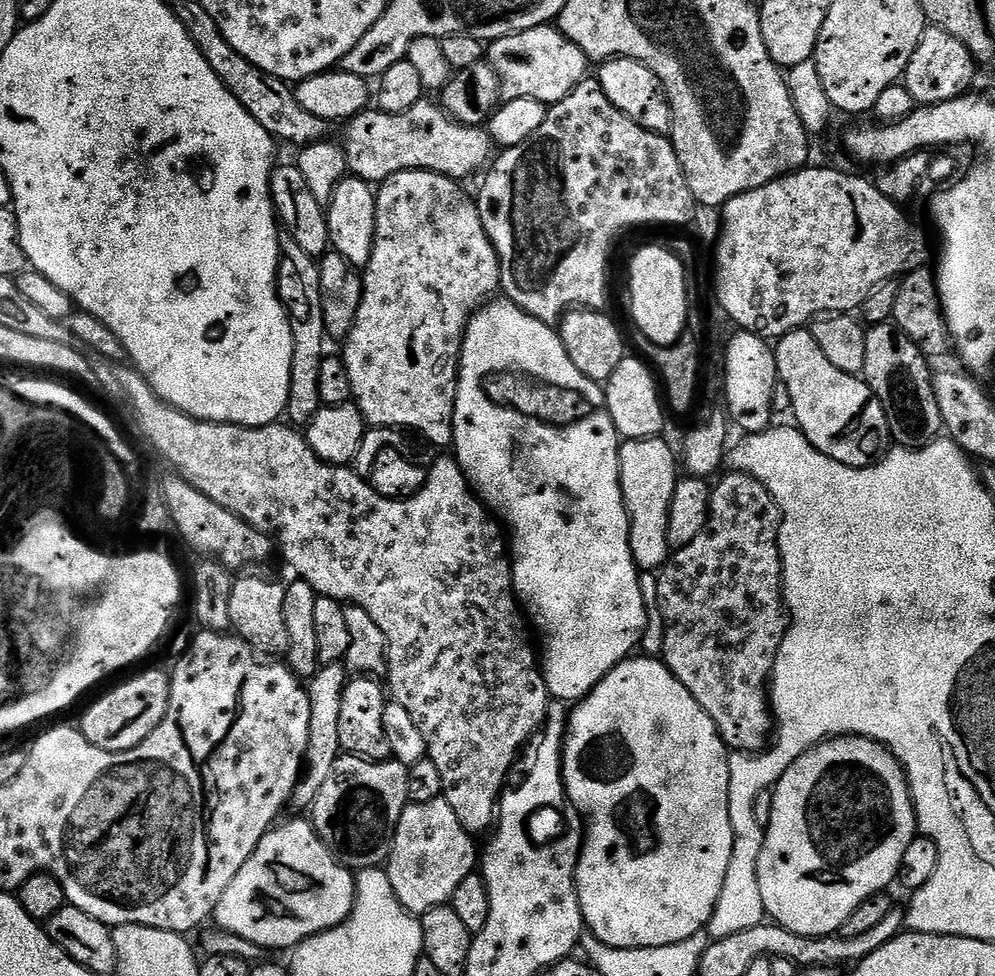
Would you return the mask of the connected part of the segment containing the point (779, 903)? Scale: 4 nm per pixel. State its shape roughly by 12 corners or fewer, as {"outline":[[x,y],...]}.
{"outline":[[865,736],[815,744],[773,791],[765,913],[839,933],[897,883],[908,776]]}

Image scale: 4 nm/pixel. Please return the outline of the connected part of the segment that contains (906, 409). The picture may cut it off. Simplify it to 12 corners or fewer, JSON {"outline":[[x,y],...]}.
{"outline":[[871,325],[862,378],[889,437],[925,448],[944,427],[929,357]]}

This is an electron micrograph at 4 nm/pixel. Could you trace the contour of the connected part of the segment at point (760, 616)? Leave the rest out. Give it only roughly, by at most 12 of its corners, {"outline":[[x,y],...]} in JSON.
{"outline":[[715,481],[659,573],[662,659],[729,750],[774,732],[781,514]]}

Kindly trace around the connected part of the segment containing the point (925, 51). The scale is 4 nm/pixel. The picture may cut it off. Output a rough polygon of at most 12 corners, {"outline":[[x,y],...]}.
{"outline":[[925,27],[902,77],[917,105],[965,95],[970,50]]}

